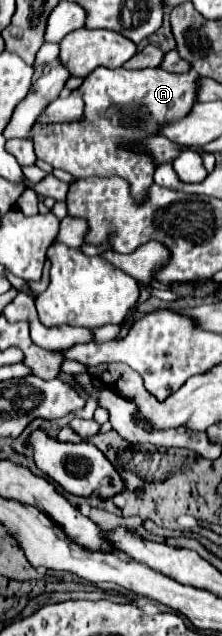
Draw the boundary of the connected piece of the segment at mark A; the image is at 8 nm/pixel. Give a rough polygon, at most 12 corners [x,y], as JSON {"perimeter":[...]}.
{"perimeter":[[99,67],[85,117],[35,125],[37,159],[75,179],[123,177],[155,163],[125,145],[177,121],[199,73]]}

